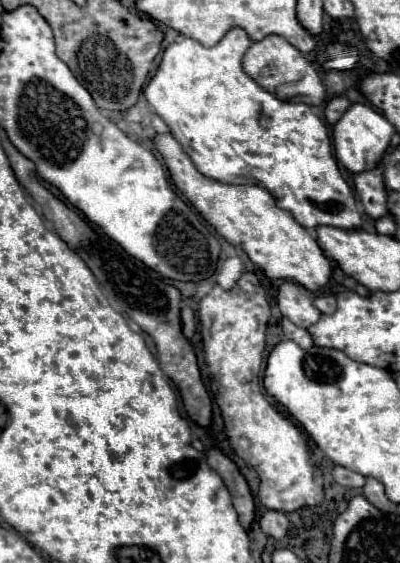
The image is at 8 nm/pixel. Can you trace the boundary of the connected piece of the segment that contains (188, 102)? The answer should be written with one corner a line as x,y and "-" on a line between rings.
232,28
216,46
212,48
206,48
202,46
200,42
192,40
192,38
182,38
182,40
176,40
174,44
170,44
166,50
164,50
164,56
162,56
162,62
158,66
158,72
154,74
154,78
150,80
150,84
144,88
144,96
146,100
154,106
154,110
162,116
162,120
168,124
172,136
182,144
182,148
188,152
188,156
192,158
194,166
208,178
214,178
218,182
226,182
226,184
258,184
258,186
264,186
266,190
270,190
270,194
276,198
276,204
288,212
292,212
292,216
300,222
300,226
304,226
306,230
314,230
318,226
334,226
334,228
342,228
342,230
352,230
352,228
360,228
362,226
362,216
356,208
356,198
354,198
354,192
352,188
348,186
346,178
342,176
340,172
340,166
338,162
334,160
332,154
332,143
328,133
327,126
324,121
318,117
312,108
308,104
300,104
300,102
282,102
278,100
274,94
266,92
262,86
258,86
244,70
242,70
242,56
244,52
250,48
250,38
244,30
240,28

